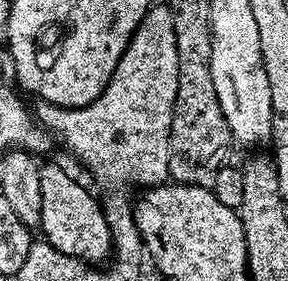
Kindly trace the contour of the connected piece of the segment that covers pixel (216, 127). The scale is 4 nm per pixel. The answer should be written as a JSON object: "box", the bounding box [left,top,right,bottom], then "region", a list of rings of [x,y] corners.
{"box":[169,56,233,188],"region":[[[177,56],[179,77],[177,98],[171,119],[171,157],[169,177],[176,184],[192,184],[198,188],[210,188],[223,167],[227,147],[233,144],[221,102],[217,102],[217,90],[213,90],[211,56]]]}

